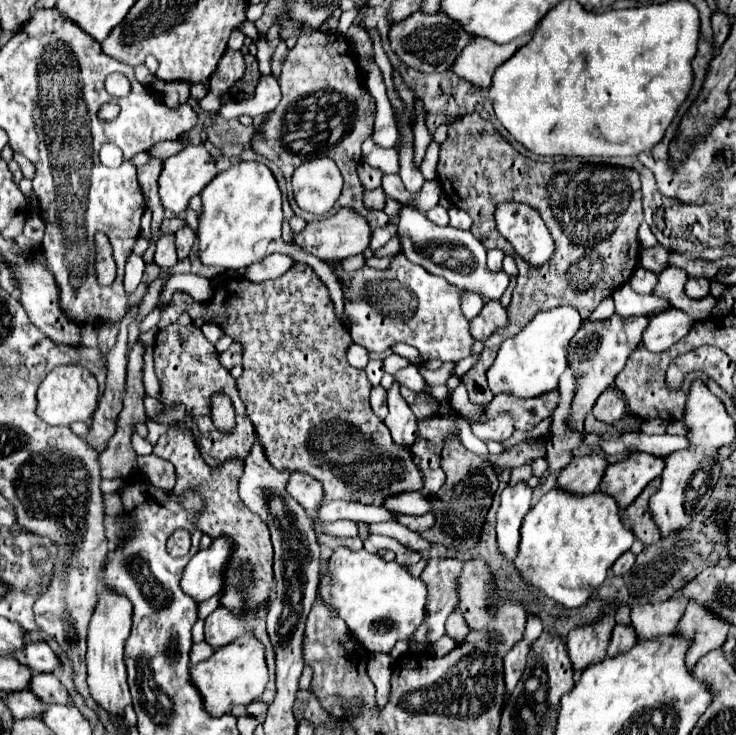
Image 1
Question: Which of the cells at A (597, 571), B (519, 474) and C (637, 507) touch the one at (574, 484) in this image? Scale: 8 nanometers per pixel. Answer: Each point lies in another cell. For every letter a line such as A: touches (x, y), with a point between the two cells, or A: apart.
A: touches (573, 494)
B: apart
C: apart

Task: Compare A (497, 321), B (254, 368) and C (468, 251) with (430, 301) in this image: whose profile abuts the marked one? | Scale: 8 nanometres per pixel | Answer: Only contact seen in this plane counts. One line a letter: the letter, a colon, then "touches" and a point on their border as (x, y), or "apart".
A: touches (469, 331)
B: touches (349, 334)
C: touches (431, 272)

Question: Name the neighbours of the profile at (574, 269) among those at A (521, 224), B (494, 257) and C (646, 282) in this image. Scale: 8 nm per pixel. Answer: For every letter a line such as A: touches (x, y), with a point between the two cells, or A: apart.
A: touches (510, 243)
B: touches (497, 248)
C: touches (631, 274)

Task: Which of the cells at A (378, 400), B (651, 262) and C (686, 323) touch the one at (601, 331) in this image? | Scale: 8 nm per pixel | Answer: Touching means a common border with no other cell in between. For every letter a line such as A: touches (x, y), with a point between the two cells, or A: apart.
A: apart
B: apart
C: touches (644, 331)

